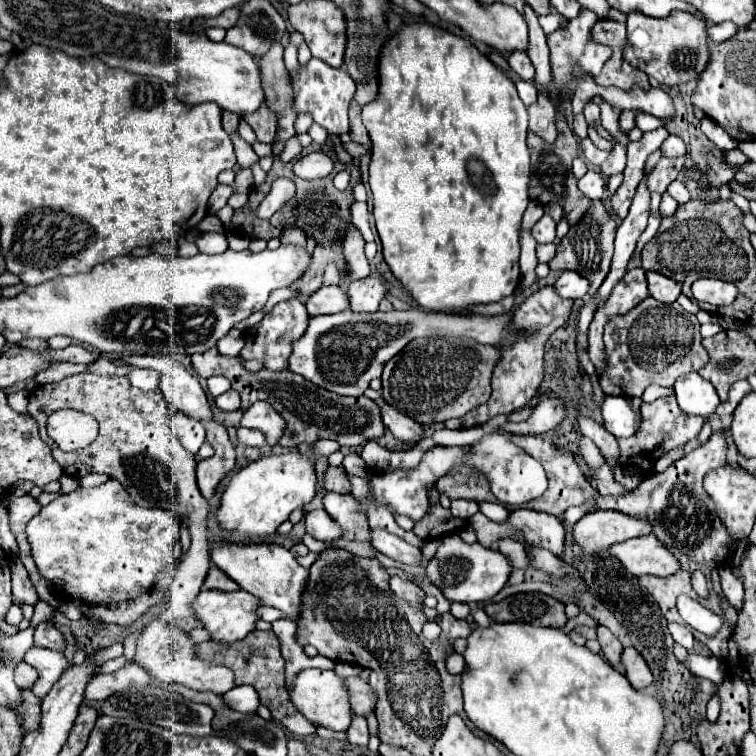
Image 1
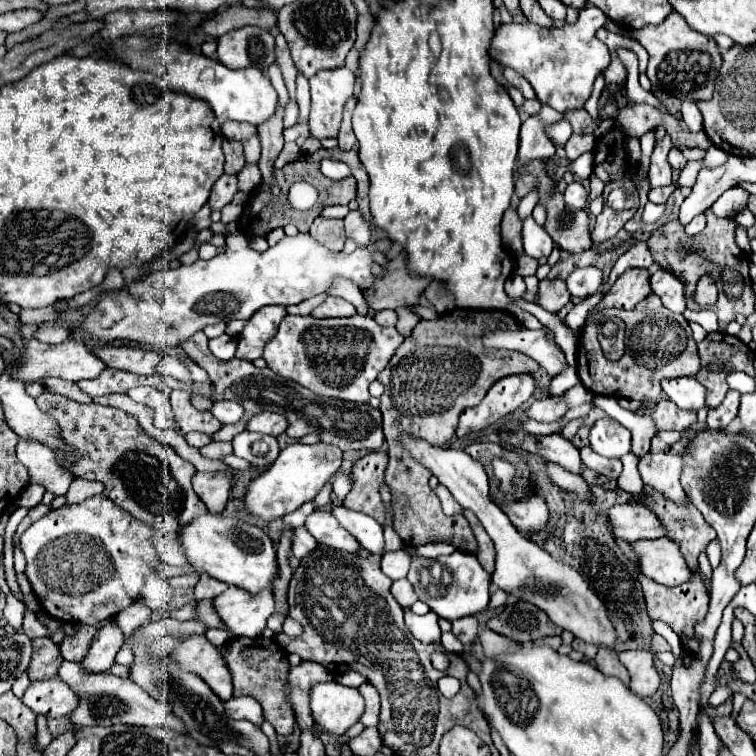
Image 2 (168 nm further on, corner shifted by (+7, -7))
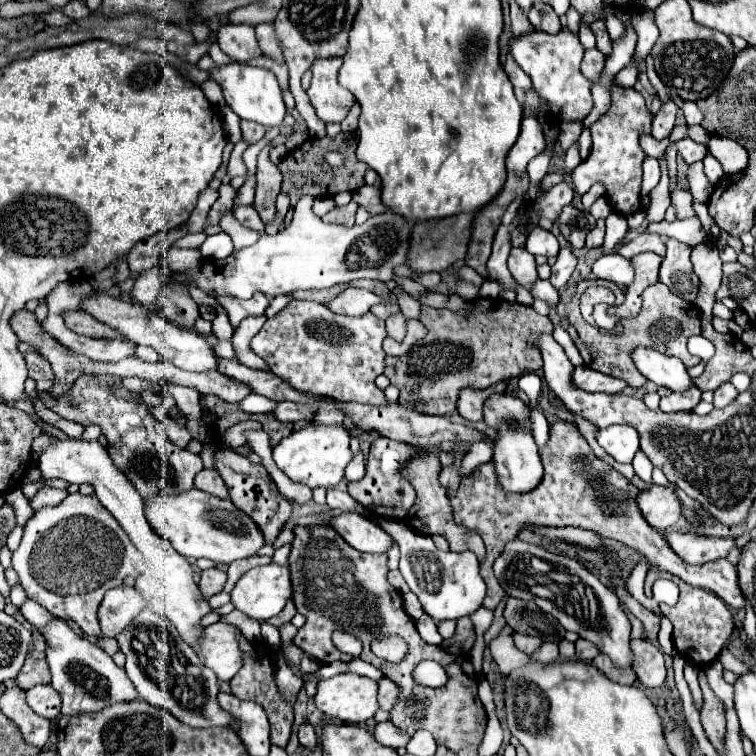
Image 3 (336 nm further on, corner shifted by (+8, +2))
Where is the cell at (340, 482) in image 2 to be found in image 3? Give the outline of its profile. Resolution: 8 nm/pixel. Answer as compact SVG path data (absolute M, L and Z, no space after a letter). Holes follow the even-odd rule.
M362 452L358 456L354 456L354 460L346 466L346 474L344 478L346 480L360 480L364 476L364 456Z

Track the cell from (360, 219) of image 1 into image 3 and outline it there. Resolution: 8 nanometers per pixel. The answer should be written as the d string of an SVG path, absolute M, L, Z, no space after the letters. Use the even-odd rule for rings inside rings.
M316 198L314 200L314 214L316 216L324 216L326 212L330 212L336 206L336 202L332 198Z

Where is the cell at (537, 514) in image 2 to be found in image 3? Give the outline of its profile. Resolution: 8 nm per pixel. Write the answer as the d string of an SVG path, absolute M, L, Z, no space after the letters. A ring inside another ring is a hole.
M502 428L496 438L494 456L492 456L496 480L504 492L526 494L532 492L542 482L542 460L536 448L536 442L528 432L520 432L520 428Z

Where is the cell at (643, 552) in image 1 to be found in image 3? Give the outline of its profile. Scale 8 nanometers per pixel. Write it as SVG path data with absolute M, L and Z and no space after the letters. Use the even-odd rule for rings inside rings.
M678 530L664 532L664 538L686 564L706 564L718 558L726 558L730 548L736 546L734 538L712 538Z

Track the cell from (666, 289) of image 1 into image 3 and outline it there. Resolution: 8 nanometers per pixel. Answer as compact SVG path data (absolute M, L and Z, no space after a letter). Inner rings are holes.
M674 238L666 240L666 256L660 266L660 282L664 282L670 292L684 298L686 302L694 302L698 294L698 276L690 264L690 246L682 244Z

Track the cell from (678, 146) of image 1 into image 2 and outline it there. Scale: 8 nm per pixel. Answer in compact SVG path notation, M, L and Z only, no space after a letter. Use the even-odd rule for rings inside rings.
M671 149L669 151L669 165L673 167L673 169L677 169L677 171L681 171L685 165L687 165L687 159L685 159L685 155L679 151L679 149Z

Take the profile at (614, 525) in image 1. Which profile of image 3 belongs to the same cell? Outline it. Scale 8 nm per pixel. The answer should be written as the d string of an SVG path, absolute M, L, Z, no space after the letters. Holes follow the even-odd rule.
M656 484L650 486L648 490L638 494L636 504L638 504L644 520L658 532L664 532L666 528L676 524L676 520L682 514L680 502L678 502L674 490L666 488L666 486L656 486Z

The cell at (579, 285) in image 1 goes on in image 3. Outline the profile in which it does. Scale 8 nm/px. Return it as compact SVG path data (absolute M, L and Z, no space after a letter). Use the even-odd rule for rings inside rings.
M606 254L600 256L594 264L592 264L592 272L596 278L602 280L612 280L616 284L630 284L634 280L634 270L630 260L618 256L618 254Z

